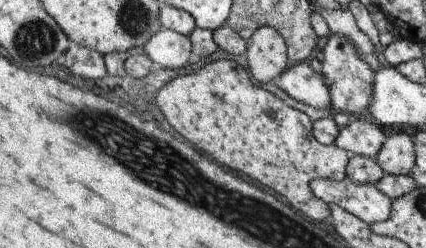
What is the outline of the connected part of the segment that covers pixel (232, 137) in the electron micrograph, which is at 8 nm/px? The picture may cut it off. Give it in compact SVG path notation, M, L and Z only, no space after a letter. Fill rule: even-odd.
M217 60L191 75L180 76L163 86L157 96L167 122L215 162L255 178L315 222L329 218L329 204L313 194L311 181L345 178L351 154L335 144L321 144L312 133L307 114L253 85L247 70L235 60Z

